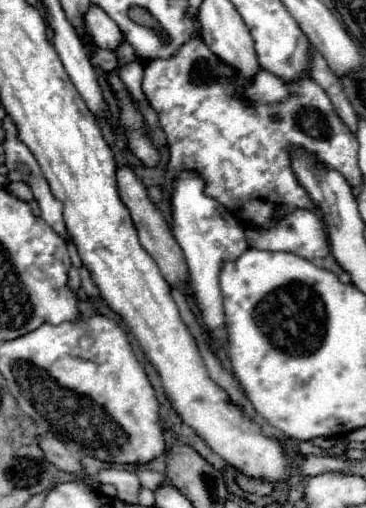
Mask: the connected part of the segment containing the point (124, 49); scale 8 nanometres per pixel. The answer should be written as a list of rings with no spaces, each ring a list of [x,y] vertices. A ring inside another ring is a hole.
[[[122,39],[122,43],[120,43],[118,49],[114,49],[114,51],[116,51],[116,57],[118,57],[118,67],[120,67],[120,65],[126,65],[126,63],[132,63],[132,61],[138,61],[138,63],[144,61],[142,57],[136,55],[134,47],[132,47],[126,39]]]

